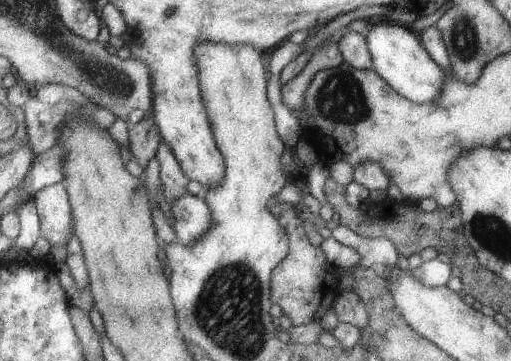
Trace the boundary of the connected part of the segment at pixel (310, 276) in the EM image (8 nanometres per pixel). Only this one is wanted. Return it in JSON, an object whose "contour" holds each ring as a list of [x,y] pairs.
{"contour":[[[275,197],[270,199],[270,211],[279,219],[290,238],[290,253],[273,271],[271,299],[281,307],[282,315],[287,315],[293,326],[320,321],[334,305],[335,297],[342,294],[340,270],[327,261],[320,246],[311,243],[309,231],[294,205],[280,202]]]}

